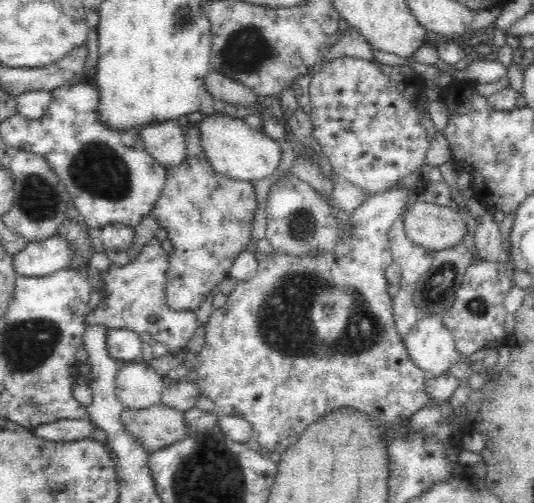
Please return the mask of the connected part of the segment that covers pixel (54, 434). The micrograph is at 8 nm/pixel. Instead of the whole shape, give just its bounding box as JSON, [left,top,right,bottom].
[33,419,97,441]

